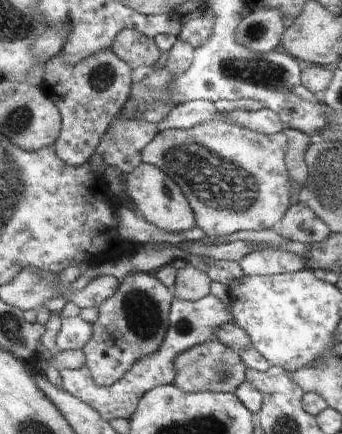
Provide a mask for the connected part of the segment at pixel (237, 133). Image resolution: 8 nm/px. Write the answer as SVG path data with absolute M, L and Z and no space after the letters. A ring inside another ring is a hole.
M225 112L214 119L187 130L169 129L157 132L156 137L142 150L141 161L161 168L177 183L196 211L197 226L205 235L220 239L230 233L248 229L275 229L286 213L292 195L292 183L286 167L287 137L284 133L264 135L238 127Z

